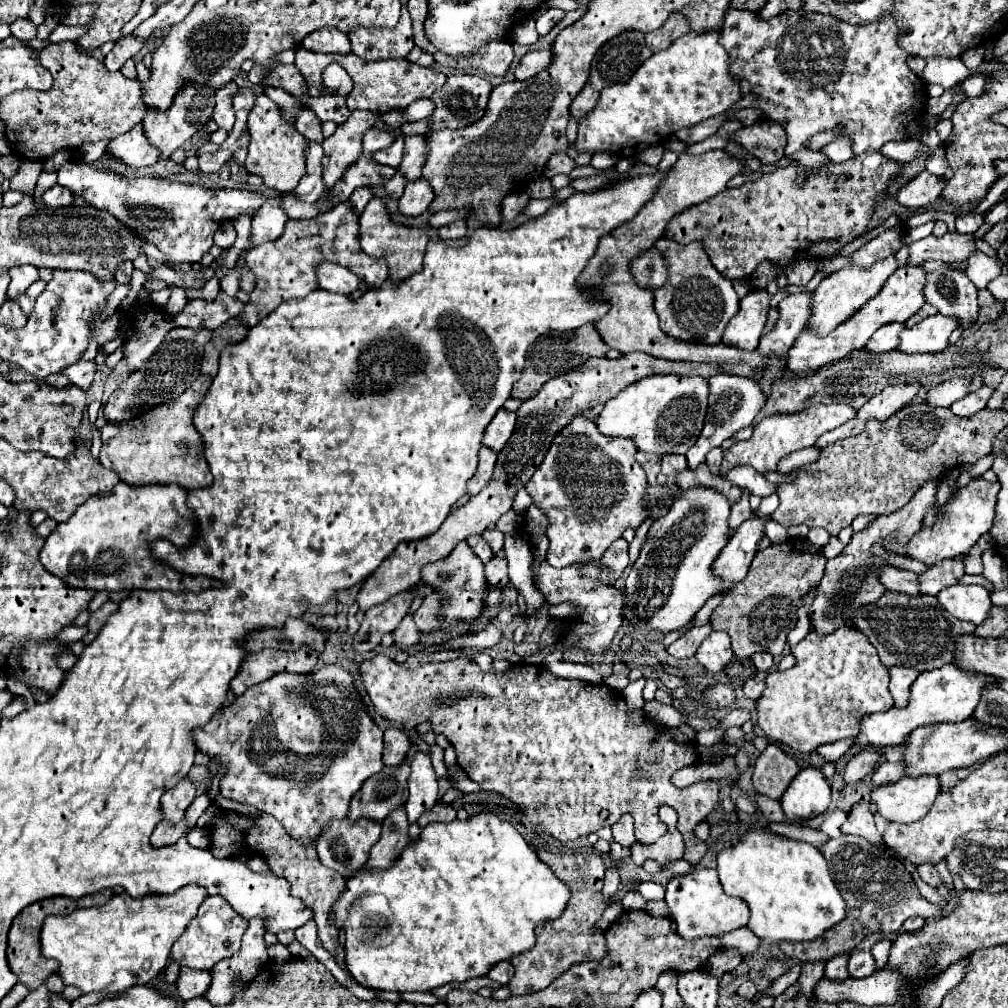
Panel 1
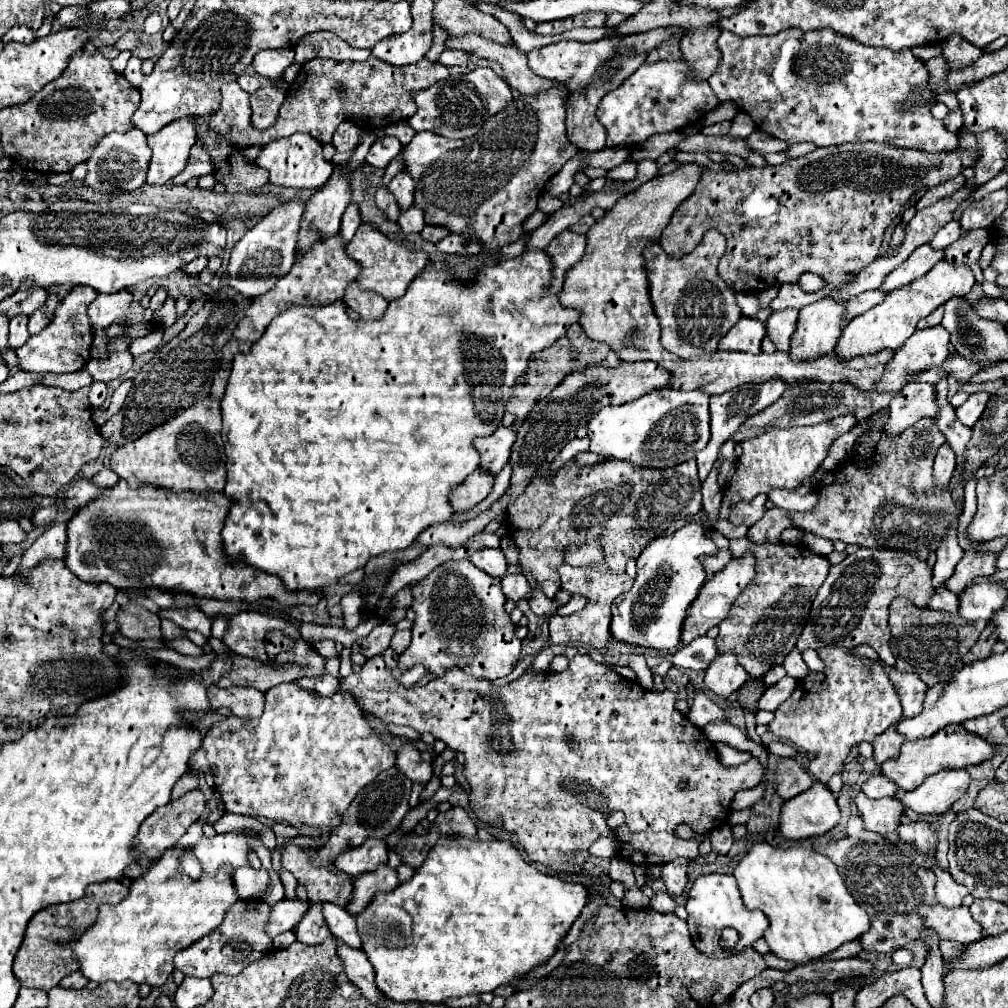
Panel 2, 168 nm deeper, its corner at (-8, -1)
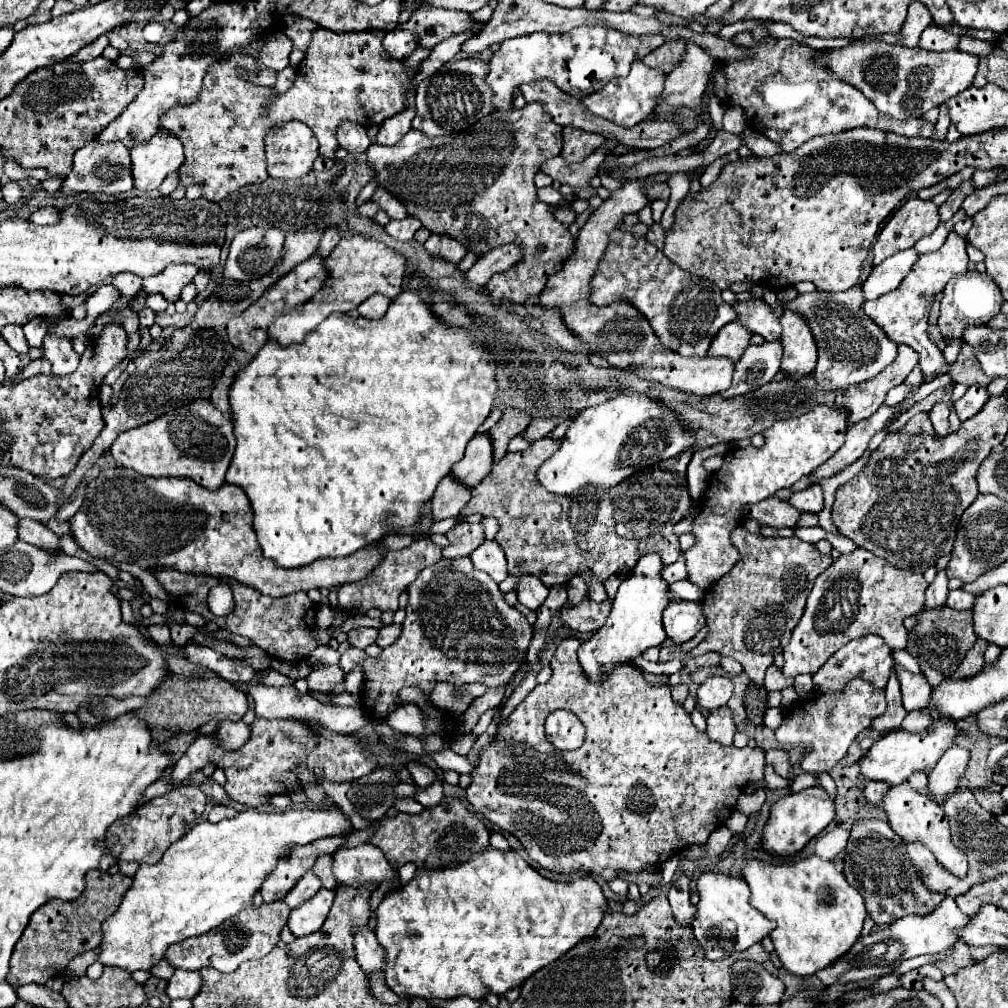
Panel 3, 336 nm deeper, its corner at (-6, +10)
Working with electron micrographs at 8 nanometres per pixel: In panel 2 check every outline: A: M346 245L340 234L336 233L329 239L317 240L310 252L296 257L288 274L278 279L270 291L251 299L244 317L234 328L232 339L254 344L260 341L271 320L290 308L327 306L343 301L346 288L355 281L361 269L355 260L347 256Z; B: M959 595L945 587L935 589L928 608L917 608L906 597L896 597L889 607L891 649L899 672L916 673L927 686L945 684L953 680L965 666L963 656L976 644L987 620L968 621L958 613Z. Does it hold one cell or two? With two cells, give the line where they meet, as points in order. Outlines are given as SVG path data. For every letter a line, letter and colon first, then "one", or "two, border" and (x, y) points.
A: one
B: two, border (929, 608), (950, 613), (957, 612)

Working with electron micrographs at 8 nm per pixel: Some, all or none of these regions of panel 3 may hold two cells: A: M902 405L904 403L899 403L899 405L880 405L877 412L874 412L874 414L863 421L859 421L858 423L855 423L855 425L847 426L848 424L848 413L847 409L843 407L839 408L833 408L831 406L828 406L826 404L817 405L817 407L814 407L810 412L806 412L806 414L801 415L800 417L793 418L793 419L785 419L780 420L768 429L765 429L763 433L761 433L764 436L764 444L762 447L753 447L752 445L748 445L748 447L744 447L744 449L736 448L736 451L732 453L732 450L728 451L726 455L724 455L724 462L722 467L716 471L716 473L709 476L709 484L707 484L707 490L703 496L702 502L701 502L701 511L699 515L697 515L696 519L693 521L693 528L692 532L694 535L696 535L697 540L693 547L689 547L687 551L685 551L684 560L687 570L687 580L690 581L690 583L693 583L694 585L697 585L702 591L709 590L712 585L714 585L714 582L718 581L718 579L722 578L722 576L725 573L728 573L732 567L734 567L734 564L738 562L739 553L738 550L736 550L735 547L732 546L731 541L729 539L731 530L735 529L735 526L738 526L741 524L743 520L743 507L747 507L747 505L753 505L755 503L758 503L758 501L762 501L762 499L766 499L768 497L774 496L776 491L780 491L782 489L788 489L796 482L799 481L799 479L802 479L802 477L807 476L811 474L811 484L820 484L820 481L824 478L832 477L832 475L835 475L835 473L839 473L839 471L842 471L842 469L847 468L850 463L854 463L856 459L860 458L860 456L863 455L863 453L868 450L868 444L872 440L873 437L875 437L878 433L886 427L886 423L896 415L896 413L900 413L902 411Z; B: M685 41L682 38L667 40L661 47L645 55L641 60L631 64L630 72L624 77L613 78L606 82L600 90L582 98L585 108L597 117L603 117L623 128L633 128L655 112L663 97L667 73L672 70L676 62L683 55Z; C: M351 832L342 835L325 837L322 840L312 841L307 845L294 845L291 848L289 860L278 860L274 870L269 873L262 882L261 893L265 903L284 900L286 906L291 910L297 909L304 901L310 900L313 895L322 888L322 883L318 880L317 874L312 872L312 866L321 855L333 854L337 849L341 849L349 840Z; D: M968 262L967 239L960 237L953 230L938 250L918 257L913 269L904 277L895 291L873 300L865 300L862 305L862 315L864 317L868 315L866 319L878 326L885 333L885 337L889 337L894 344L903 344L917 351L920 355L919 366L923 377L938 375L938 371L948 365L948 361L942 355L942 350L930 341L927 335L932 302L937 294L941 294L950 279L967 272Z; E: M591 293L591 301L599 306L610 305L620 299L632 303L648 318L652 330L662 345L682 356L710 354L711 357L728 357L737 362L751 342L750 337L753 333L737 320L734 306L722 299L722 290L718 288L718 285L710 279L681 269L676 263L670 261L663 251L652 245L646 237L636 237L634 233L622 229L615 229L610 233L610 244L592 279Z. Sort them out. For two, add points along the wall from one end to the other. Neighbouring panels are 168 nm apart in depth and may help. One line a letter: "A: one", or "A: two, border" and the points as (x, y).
A: two, border (847, 426), (844, 442), (836, 452), (811, 474)
B: two, border (640, 60), (662, 70), (666, 74)
C: two, border (311, 870), (308, 870), (297, 879), (282, 897), (283, 899)
D: one
E: two, border (736, 320), (730, 320), (712, 338), (707, 348), (707, 353)

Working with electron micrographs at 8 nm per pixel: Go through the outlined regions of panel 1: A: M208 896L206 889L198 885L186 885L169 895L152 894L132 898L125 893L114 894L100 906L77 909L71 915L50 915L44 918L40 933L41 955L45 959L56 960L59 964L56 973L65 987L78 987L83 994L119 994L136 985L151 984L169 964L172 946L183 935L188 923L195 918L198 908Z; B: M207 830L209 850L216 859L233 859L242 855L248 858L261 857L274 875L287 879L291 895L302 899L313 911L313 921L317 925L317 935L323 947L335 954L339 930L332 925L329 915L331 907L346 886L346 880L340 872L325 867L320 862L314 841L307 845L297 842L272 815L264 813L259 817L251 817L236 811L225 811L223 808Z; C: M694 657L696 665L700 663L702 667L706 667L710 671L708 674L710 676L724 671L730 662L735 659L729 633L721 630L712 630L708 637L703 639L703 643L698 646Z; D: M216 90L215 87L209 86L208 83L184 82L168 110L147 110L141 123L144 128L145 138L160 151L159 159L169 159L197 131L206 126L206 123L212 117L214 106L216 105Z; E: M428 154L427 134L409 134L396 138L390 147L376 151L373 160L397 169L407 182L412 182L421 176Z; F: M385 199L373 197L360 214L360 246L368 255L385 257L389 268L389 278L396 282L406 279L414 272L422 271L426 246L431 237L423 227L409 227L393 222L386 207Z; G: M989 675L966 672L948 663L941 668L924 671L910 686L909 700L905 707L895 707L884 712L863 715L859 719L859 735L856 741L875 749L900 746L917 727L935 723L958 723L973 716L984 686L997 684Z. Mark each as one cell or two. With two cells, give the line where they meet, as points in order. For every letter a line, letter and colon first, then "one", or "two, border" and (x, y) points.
A: one
B: one
C: one
D: one
E: two, border (402, 135), (403, 154), (397, 168)
F: one
G: one

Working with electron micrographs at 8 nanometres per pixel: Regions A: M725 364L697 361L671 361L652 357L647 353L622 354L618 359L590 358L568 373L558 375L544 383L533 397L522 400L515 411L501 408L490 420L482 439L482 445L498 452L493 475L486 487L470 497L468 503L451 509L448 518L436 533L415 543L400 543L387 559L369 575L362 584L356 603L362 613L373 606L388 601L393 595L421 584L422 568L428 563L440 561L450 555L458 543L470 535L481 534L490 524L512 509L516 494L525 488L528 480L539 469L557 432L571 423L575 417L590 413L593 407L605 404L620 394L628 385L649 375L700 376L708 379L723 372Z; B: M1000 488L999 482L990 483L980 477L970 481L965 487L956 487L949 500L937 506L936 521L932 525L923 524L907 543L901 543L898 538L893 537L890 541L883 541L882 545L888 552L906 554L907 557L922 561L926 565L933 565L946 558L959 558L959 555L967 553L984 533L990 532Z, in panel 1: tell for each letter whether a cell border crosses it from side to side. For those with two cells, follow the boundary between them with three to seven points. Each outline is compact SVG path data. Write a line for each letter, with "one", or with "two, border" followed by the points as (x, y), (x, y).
A: two, border (515, 412), (516, 420), (513, 431), (499, 452)
B: one

